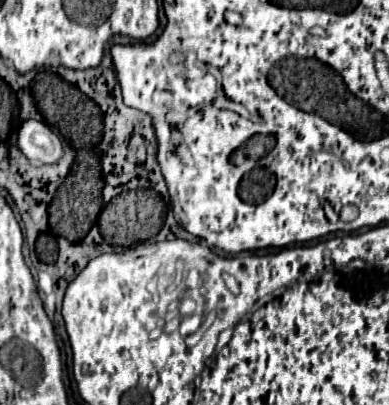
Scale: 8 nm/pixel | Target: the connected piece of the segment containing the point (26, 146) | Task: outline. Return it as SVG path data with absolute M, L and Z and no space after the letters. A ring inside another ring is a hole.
M27 119L19 125L17 145L31 163L55 163L61 155L59 137L43 121L35 119Z

